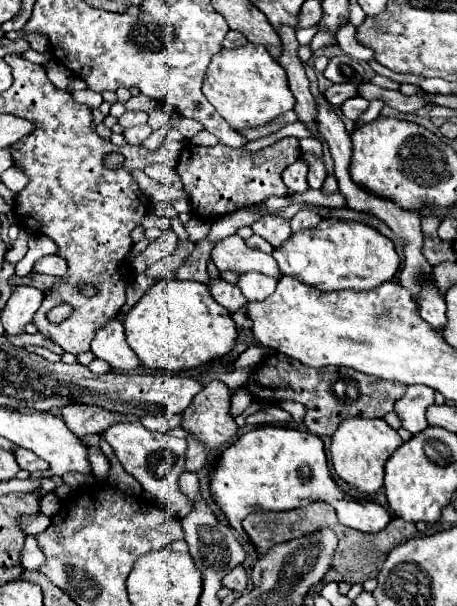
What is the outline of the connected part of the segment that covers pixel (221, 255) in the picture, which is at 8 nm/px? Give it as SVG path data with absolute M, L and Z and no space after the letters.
M240 235L226 237L224 241L216 241L212 247L210 259L218 267L218 271L236 271L236 273L246 273L246 271L260 271L270 277L278 277L280 269L276 267L276 261L256 249L248 249L244 239Z

